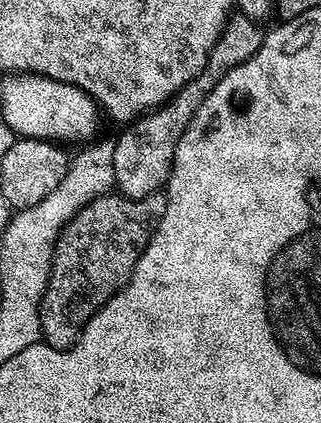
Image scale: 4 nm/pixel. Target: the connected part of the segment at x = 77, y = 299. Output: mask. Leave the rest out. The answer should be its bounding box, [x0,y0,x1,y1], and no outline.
[39,191,167,348]

